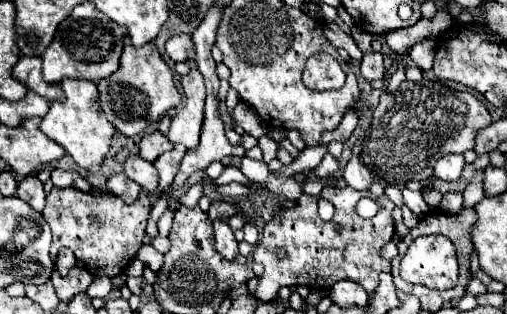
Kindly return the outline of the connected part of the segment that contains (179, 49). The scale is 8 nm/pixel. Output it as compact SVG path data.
M180 34L180 36L172 36L166 42L166 52L174 62L186 62L190 58L194 58L194 48L192 48L192 38L188 34Z

